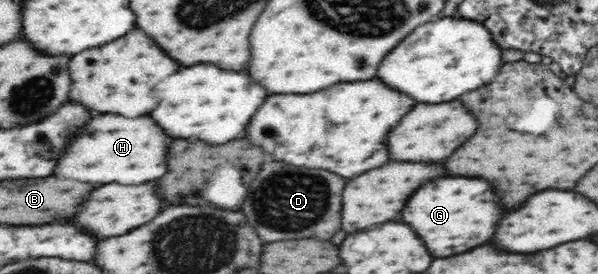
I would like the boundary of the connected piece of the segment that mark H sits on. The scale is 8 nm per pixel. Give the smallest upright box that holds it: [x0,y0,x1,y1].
[55,115,171,183]

